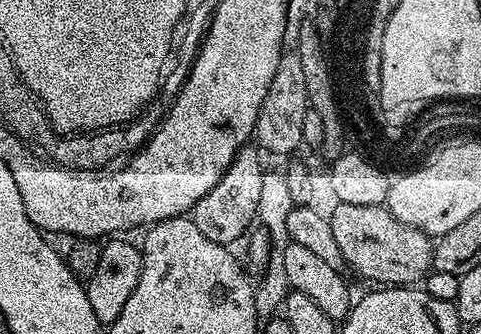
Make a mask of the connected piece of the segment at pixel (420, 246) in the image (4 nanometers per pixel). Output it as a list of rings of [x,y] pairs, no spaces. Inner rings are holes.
[[[338,203],[333,206],[334,210],[329,210],[328,216],[330,219],[330,226],[332,227],[332,235],[336,238],[336,247],[340,251],[343,262],[347,266],[351,265],[356,272],[362,277],[367,277],[368,280],[374,281],[370,283],[377,283],[382,287],[414,287],[419,284],[425,278],[426,274],[431,272],[432,262],[434,260],[434,246],[431,238],[427,237],[425,233],[422,233],[416,227],[408,227],[404,223],[400,223],[400,219],[396,219],[390,213],[389,209],[381,205],[373,205],[372,207],[356,207],[352,203]]]

